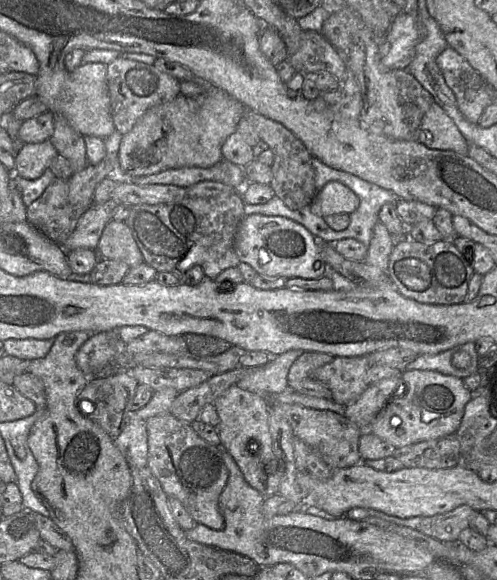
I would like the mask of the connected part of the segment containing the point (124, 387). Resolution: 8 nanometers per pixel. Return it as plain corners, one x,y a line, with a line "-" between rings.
125,370
115,371
108,376
90,377
76,397
77,408
83,416
92,420
115,439
128,420
127,404
132,400
138,384

